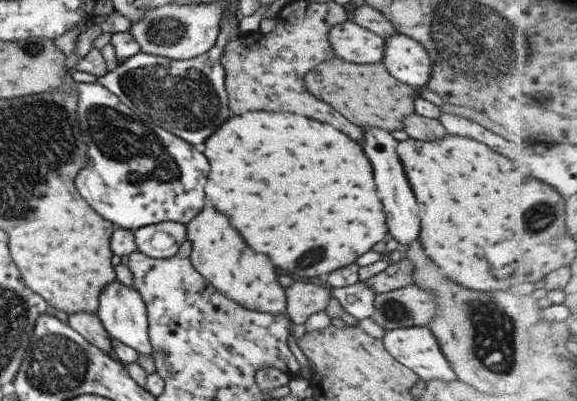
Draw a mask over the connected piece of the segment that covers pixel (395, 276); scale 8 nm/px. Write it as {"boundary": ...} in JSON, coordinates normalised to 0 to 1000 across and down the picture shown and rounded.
{"boundary":[[[695,646],[690,656],[676,658],[664,681],[640,691],[633,708],[652,733],[674,728],[716,706],[714,693],[721,668],[714,653]]]}

